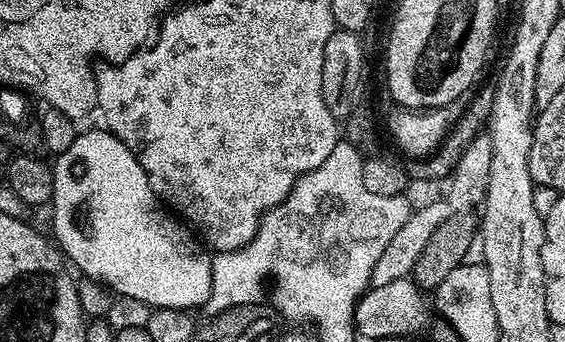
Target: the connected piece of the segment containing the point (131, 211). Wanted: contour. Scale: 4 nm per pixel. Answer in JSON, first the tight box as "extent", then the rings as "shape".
{"extent":[53,128,212,312],"shape":[[[100,128],[100,130],[87,130],[84,134],[83,131],[76,133],[73,144],[69,144],[69,148],[65,148],[65,152],[58,155],[53,168],[55,171],[53,207],[55,206],[57,221],[65,221],[67,210],[79,210],[86,202],[107,202],[107,246],[103,243],[102,236],[95,234],[94,228],[89,223],[83,222],[79,230],[67,230],[63,234],[64,240],[71,242],[71,247],[67,250],[69,257],[79,257],[83,262],[95,258],[96,264],[103,267],[93,267],[91,270],[93,277],[100,278],[109,289],[115,290],[111,292],[116,295],[127,294],[152,308],[177,308],[191,312],[194,311],[194,306],[206,305],[211,295],[212,255],[203,254],[204,247],[196,241],[192,231],[176,221],[164,209],[149,184],[149,176],[145,176],[145,168],[141,168],[141,164],[135,159],[135,154],[126,149],[110,130]]]}

